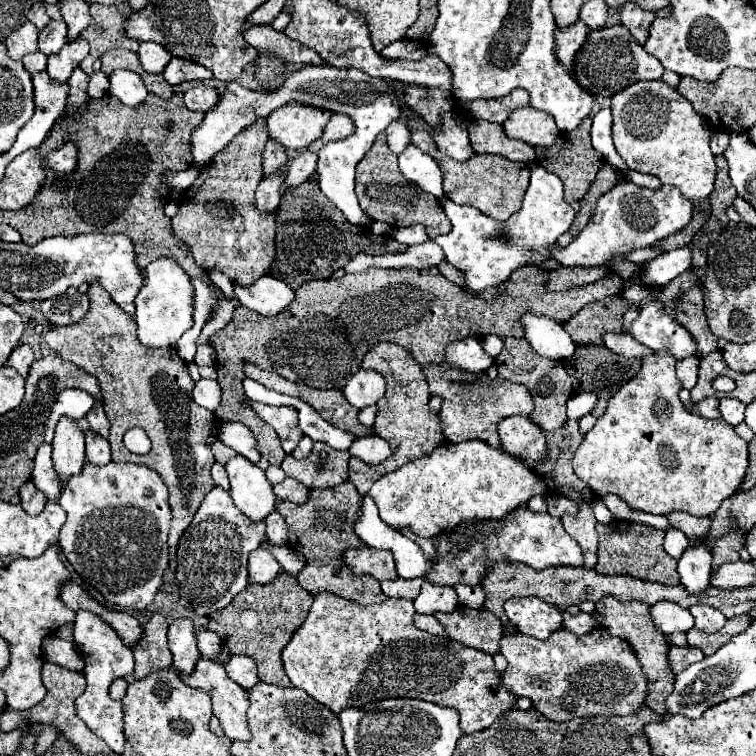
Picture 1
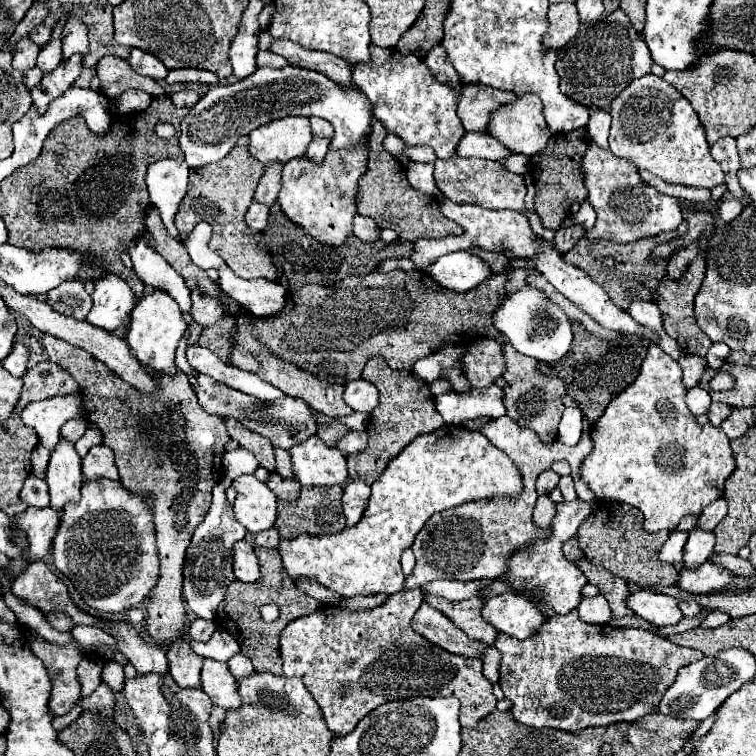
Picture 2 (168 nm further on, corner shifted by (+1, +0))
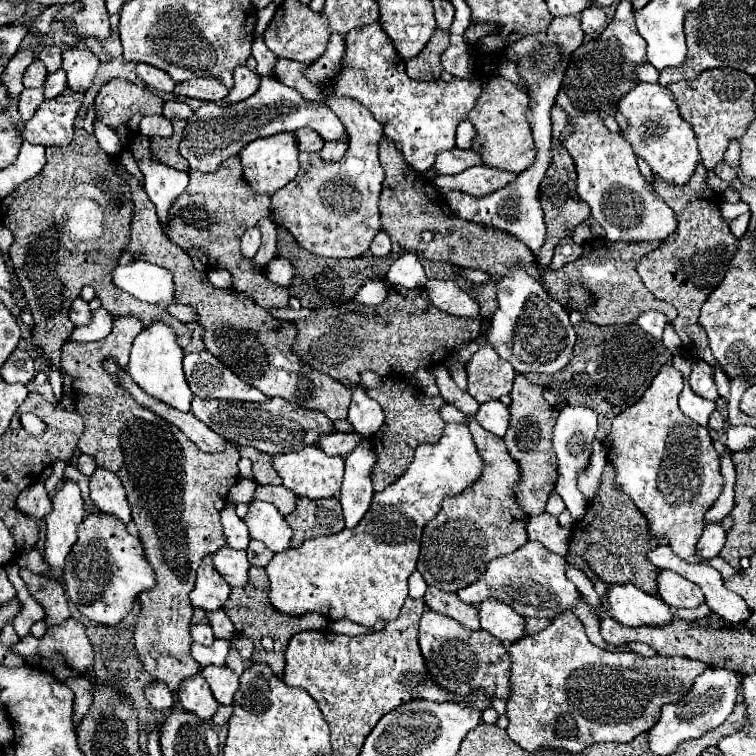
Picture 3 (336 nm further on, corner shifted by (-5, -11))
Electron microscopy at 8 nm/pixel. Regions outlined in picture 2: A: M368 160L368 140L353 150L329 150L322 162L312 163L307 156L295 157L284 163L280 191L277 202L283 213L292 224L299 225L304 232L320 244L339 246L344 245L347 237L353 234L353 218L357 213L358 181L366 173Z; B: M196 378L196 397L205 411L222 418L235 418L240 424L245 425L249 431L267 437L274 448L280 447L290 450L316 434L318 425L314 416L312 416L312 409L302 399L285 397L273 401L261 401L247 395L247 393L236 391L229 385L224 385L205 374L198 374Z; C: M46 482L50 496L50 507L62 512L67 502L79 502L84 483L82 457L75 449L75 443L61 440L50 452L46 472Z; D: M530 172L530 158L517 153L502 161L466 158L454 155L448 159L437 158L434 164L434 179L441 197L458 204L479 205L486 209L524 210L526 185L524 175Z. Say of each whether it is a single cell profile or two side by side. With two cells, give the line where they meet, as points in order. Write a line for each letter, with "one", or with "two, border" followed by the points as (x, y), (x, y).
A: one
B: one
C: one
D: two, border (502, 161), (502, 164), (509, 171), (523, 176)

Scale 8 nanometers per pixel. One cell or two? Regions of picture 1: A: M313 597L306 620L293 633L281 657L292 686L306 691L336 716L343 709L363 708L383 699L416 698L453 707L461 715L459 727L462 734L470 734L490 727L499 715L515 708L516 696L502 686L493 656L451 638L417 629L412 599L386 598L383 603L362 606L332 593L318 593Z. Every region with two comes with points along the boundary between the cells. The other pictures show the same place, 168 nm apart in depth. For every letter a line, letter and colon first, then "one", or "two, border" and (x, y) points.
A: one

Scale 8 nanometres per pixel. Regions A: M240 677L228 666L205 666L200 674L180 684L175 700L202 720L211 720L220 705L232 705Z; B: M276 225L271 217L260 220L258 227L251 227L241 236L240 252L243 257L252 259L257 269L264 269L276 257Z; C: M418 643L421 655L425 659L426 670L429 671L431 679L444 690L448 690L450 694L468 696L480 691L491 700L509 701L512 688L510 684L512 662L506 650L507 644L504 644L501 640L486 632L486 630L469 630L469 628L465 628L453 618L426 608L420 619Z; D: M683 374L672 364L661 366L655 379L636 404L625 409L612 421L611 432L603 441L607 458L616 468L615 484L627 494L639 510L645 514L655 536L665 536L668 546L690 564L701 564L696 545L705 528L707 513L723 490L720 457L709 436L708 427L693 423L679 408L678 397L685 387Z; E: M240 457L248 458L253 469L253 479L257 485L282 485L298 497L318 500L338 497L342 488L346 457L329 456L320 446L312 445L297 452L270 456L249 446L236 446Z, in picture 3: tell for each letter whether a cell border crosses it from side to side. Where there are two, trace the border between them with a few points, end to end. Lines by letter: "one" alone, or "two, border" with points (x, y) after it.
A: two, border (200, 673), (209, 686), (210, 692), (220, 704)
B: two, border (258, 227), (260, 243), (252, 259)
C: one
D: one
E: two, border (271, 456), (271, 465), (282, 484)

